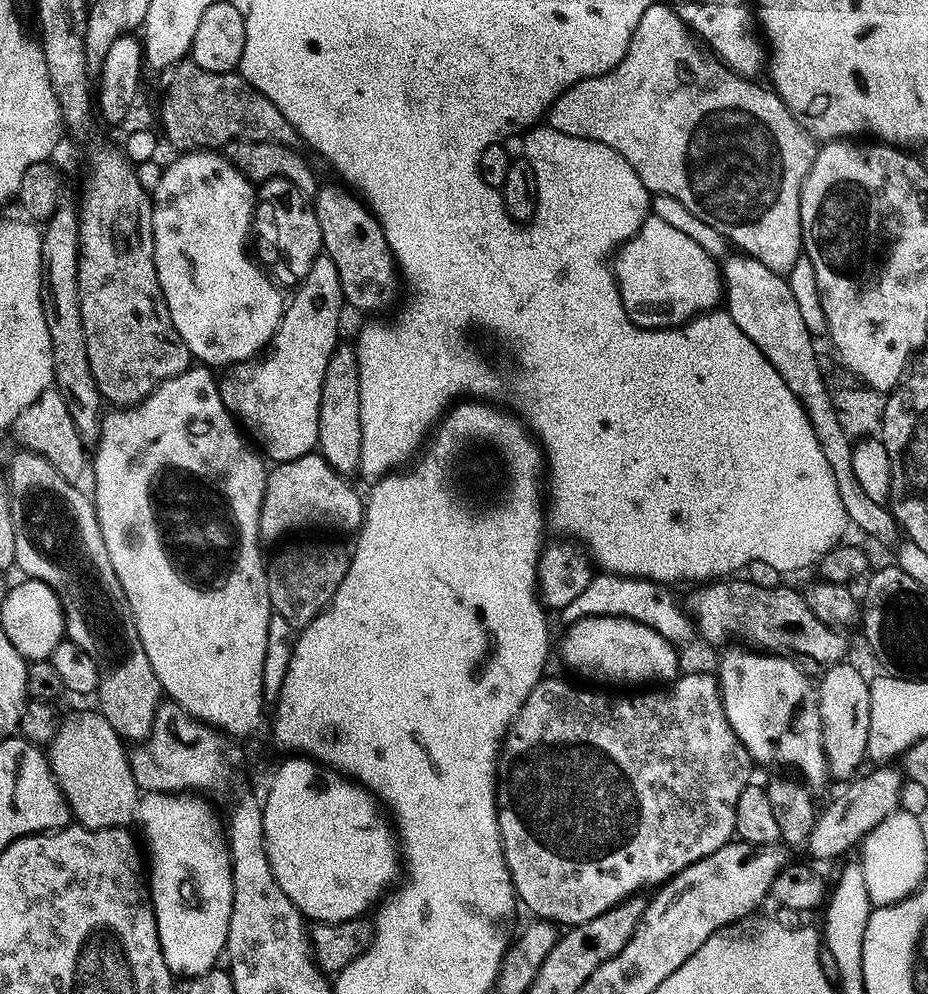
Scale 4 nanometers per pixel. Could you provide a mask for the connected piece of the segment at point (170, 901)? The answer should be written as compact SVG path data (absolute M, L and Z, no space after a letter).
M146 792L137 799L135 823L140 823L139 835L144 835L143 843L146 845L146 856L152 859L150 864L150 895L152 897L152 913L156 916L158 926L158 938L162 946L162 954L166 960L166 966L171 970L173 977L188 976L195 978L204 972L217 967L219 958L225 951L228 942L228 927L230 926L230 910L232 909L232 856L228 853L228 837L225 825L216 817L216 812L207 804L205 797L200 794L181 794L178 792Z

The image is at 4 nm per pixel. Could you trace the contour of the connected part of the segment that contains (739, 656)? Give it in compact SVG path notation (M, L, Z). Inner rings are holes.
M740 647L730 649L716 669L731 728L755 763L794 766L803 783L819 792L832 775L826 762L820 705L813 681L811 684L784 656L767 656L767 651Z

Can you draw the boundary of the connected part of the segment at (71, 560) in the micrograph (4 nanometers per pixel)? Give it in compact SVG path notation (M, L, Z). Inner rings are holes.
M16 450L8 460L6 473L9 491L9 516L15 532L15 567L21 569L25 577L46 582L58 592L64 606L65 617L74 622L69 623L68 638L86 654L94 658L99 670L99 686L96 691L98 710L114 726L114 730L125 741L147 741L152 723L156 717L156 707L162 702L163 688L150 666L142 640L138 637L132 611L128 609L128 599L122 590L118 574L114 574L106 542L102 538L100 523L96 517L96 505L93 497L79 492L73 481L62 478L58 470L46 458L37 452Z

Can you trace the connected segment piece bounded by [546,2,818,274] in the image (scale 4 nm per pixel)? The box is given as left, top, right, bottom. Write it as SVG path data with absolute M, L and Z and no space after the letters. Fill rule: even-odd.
M654 2L646 10L646 14L642 14L642 18L630 38L630 46L626 50L622 62L618 62L618 66L614 66L606 74L580 80L574 86L567 88L548 109L546 124L547 127L558 130L562 134L602 142L602 146L610 146L610 150L618 150L618 154L622 154L622 158L626 158L626 162L630 162L630 166L634 166L634 174L638 174L638 178L642 178L649 193L678 198L678 202L682 202L682 206L686 206L686 210L698 214L698 218L702 218L702 222L714 226L714 230L723 234L725 241L732 243L733 240L740 247L737 249L743 255L753 256L758 262L762 262L762 266L770 266L770 270L787 274L791 272L794 262L798 262L798 258L802 255L800 191L806 174L810 174L810 166L816 157L818 144L794 119L788 107L782 102L782 98L777 96L771 87L763 88L762 85L756 83L760 82L753 82L751 79L734 74L721 60L716 59L715 55L693 35L688 25L682 22L682 18L678 18L671 3Z

